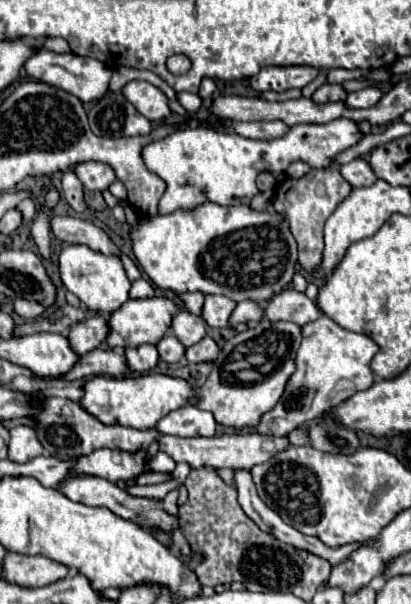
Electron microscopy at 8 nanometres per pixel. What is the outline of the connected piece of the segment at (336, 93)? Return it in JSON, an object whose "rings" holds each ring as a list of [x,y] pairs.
{"rings":[[[325,83],[325,85],[321,85],[313,95],[311,95],[311,99],[315,101],[315,103],[331,103],[331,101],[345,101],[345,97],[347,97],[347,93],[343,91],[343,87],[341,85],[331,85],[331,83]]]}

